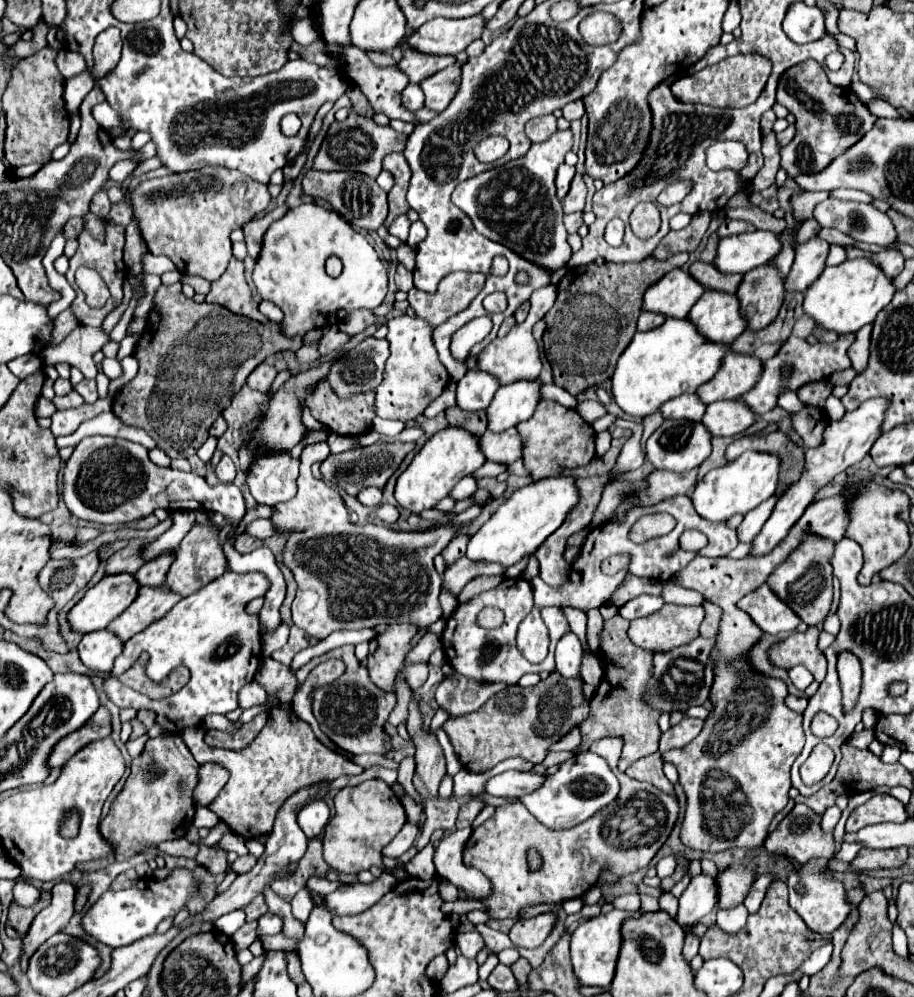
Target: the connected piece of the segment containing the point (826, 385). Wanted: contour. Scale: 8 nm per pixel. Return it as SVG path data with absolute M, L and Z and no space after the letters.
M822 379L822 381L816 381L816 383L802 385L796 393L798 393L798 397L800 397L802 403L810 403L814 407L824 407L824 401L828 399L832 387L834 385L828 379Z

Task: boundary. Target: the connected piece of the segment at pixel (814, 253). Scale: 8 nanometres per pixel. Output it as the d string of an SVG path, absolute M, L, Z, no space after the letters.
M819 237L796 246L794 265L784 277L786 293L804 293L820 277L829 248L830 244Z

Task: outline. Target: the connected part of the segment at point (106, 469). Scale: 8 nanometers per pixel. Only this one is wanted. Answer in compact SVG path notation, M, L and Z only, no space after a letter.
M102 435L86 437L74 447L74 453L64 467L62 499L76 517L100 525L130 523L152 515L158 507L168 511L218 511L224 517L230 517L236 525L246 513L244 497L236 485L220 483L216 487L210 487L206 479L196 473L184 473L154 465L148 459L146 447L138 443Z

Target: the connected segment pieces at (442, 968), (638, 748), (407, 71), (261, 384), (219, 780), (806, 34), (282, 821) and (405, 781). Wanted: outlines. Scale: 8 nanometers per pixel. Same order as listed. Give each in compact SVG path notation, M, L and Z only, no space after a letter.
M436 955L436 957L428 963L428 967L426 967L426 977L428 977L430 981L440 981L440 979L444 977L446 969L448 969L446 955Z
M620 615L604 621L604 629L600 633L600 651L602 651L602 661L606 665L606 671L590 701L590 719L580 725L580 733L582 733L580 751L586 751L594 741L602 737L624 739L624 759L620 759L620 771L626 771L626 767L630 767L640 757L658 751L658 743L662 735L658 727L660 709L654 709L644 699L648 681L652 679L654 655L630 643L626 635L628 625L630 621L622 619Z
M404 51L402 61L398 63L400 71L408 77L410 83L422 83L426 77L438 73L440 69L452 65L456 57L438 57L438 55L416 55L416 51Z
M262 363L260 367L256 367L256 371L252 371L252 375L248 377L248 383L246 385L252 387L252 389L256 389L256 391L260 391L260 393L268 393L272 381L276 379L276 375L278 373L276 373L274 367Z
M202 765L200 767L200 779L193 791L193 799L197 805L208 806L222 791L222 787L228 781L228 771L224 771L220 765Z
M794 3L788 9L788 15L784 19L784 31L796 43L810 43L822 39L828 33L824 13L820 9L808 9L808 5L804 3Z
M318 781L318 783L314 783L314 785L308 785L308 787L298 789L290 799L286 799L286 803L280 807L280 811L278 811L278 815L276 815L274 829L272 829L272 833L270 833L270 837L268 837L268 841L266 841L264 855L258 859L258 863L254 865L254 869L248 871L248 873L238 875L236 881L230 885L230 889L224 891L224 893L220 893L220 895L206 907L206 911L202 913L202 917L198 917L198 919L216 921L216 919L218 919L220 915L224 915L224 913L230 913L230 911L234 911L234 909L244 909L256 895L262 895L264 889L270 887L272 881L274 881L278 875L288 873L288 871L290 871L290 865L292 865L292 863L298 863L298 861L304 857L306 847L308 847L308 837L304 835L304 831L300 829L300 825L298 825L298 821L296 821L296 819L298 819L298 809L300 809L310 797L318 795L320 791L324 791L328 785L330 785L330 781Z
M408 755L400 761L400 767L398 767L398 781L402 783L402 787L412 795L416 797L416 791L412 787L412 777L414 777L414 771L416 771L416 759L414 755Z

